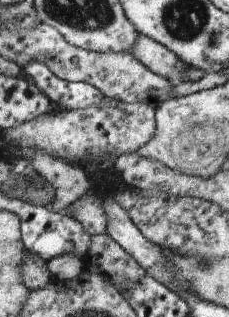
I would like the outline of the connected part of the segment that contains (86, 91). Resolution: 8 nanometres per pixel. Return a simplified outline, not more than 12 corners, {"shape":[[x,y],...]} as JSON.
{"shape":[[31,60],[25,70],[56,108],[115,106],[88,83],[59,79]]}

